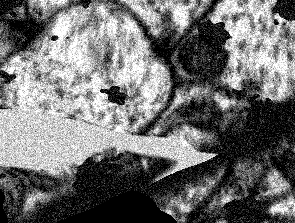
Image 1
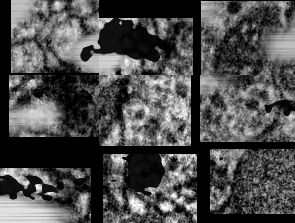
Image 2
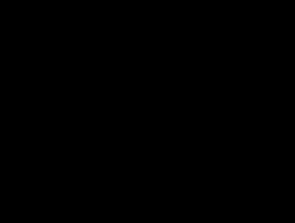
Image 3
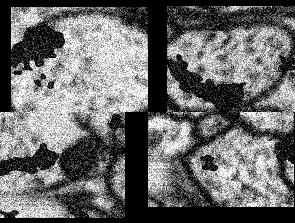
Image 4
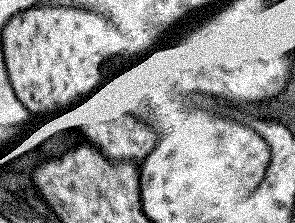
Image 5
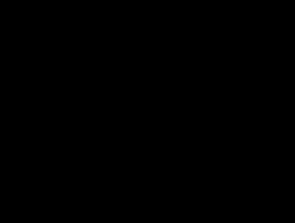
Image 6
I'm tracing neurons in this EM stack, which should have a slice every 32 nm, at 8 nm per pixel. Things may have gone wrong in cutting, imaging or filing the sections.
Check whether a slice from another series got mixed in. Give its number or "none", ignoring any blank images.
2

